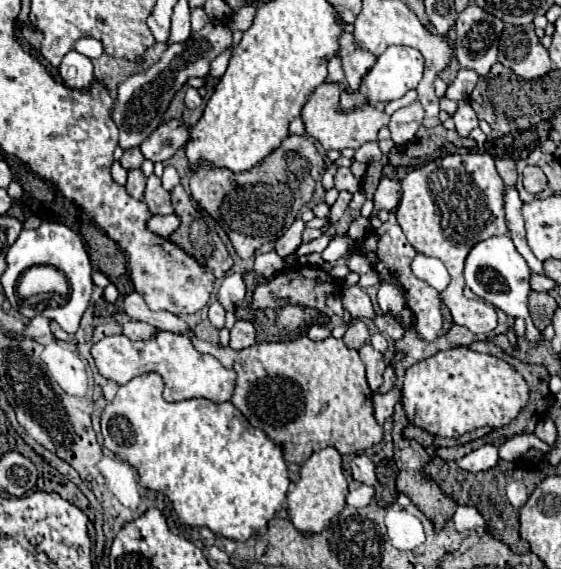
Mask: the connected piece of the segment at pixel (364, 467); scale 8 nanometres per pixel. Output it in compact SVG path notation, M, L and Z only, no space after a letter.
M366 454L354 456L352 462L350 462L350 468L352 468L354 480L358 480L358 482L362 482L362 484L368 484L368 486L374 486L374 484L376 484L374 462L372 462Z

